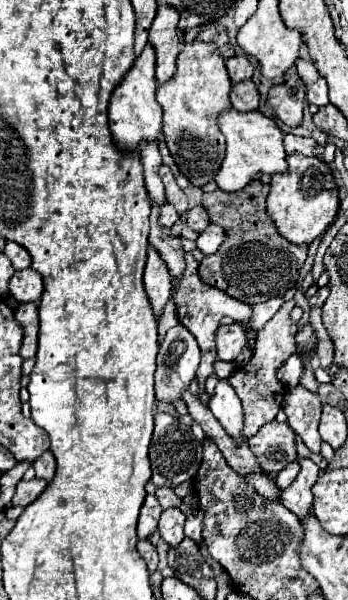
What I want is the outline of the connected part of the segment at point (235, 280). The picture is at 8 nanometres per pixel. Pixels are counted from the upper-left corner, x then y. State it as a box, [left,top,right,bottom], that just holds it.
[199,180,307,306]

